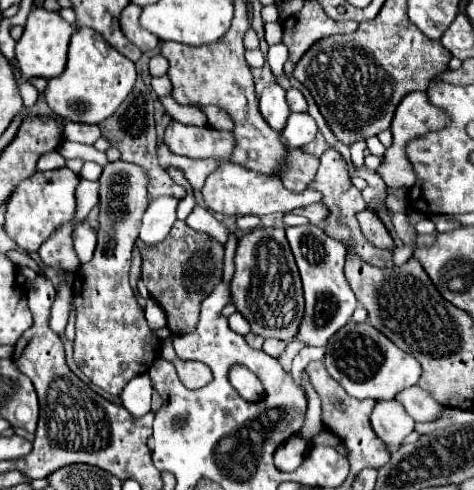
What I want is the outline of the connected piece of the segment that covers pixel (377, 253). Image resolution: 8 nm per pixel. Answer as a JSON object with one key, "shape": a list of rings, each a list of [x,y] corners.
{"shape":[[[325,151],[321,155],[321,165],[317,169],[317,177],[315,181],[311,183],[311,189],[317,189],[323,193],[323,203],[329,207],[331,215],[327,217],[327,221],[323,223],[323,231],[337,239],[337,241],[349,241],[355,249],[355,253],[365,259],[367,263],[375,265],[375,267],[391,267],[393,265],[393,251],[387,251],[387,249],[379,249],[371,243],[367,243],[367,239],[363,237],[361,229],[359,229],[359,223],[357,223],[357,211],[363,211],[367,205],[361,197],[361,191],[353,187],[351,179],[349,179],[349,165],[347,161],[337,153],[337,151]]]}

